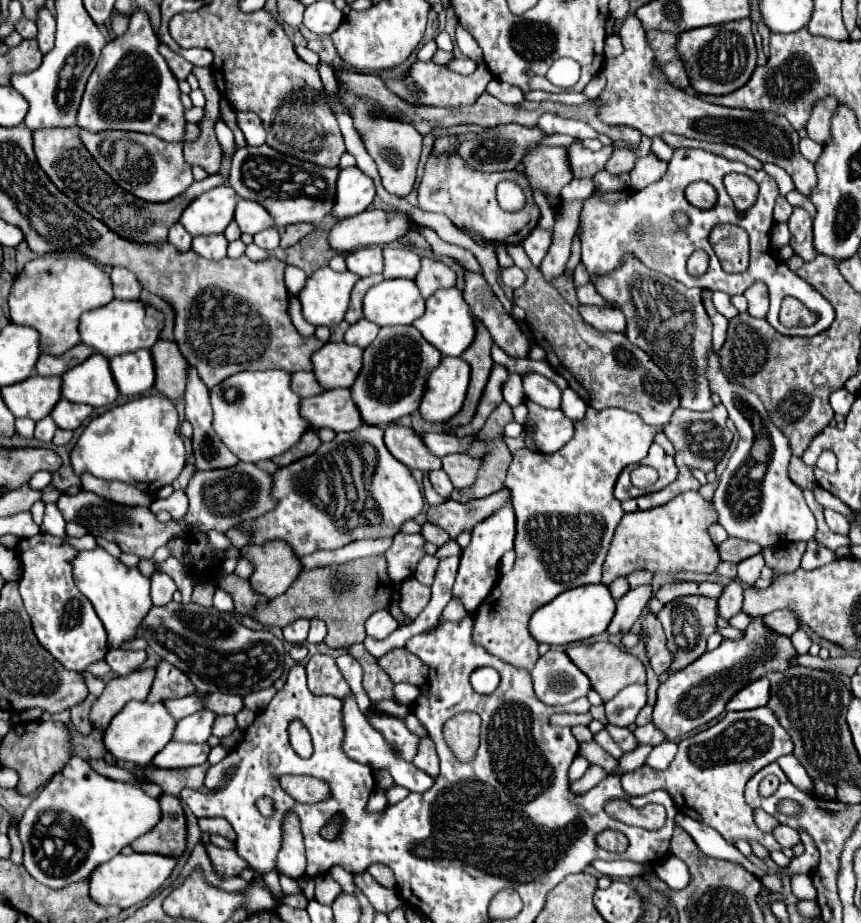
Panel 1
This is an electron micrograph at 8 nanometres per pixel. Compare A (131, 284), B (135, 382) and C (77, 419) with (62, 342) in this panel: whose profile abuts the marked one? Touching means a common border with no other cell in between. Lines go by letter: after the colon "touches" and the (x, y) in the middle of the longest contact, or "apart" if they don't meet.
A: touches (111, 285)
B: apart
C: apart

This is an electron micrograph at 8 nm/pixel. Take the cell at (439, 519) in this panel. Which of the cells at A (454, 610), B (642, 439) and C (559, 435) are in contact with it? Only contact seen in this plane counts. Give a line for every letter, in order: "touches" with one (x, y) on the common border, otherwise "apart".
A: apart
B: touches (509, 490)
C: apart

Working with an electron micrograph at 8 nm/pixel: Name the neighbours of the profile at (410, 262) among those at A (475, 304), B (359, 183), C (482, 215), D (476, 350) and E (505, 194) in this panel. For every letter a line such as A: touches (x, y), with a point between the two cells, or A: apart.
A: apart
B: apart
C: apart
D: apart
E: apart

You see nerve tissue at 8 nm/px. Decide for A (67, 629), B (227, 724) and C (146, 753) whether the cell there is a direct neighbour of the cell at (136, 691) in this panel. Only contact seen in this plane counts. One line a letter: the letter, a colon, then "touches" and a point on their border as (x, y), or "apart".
A: apart
B: apart
C: touches (121, 710)

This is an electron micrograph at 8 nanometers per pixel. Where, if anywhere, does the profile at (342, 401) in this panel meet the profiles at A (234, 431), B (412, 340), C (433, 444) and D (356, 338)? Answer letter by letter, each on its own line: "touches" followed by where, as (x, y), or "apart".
A: touches (301, 415)
B: touches (355, 406)
C: apart
D: apart

